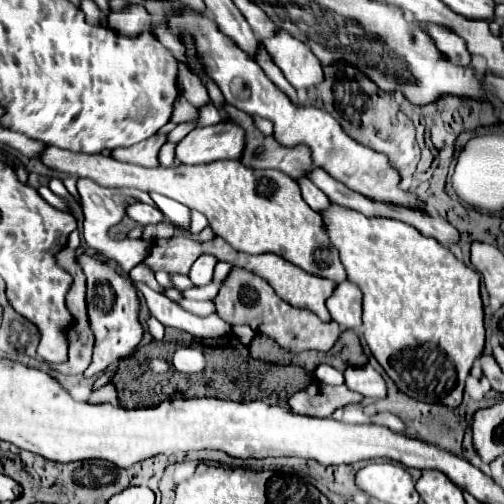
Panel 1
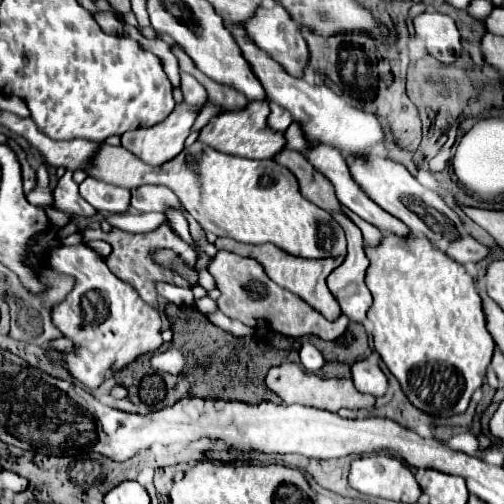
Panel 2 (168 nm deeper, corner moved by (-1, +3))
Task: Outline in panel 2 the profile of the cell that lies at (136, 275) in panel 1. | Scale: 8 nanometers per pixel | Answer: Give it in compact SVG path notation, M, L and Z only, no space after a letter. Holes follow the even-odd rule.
M161 282L157 286L159 286L159 296L167 298L169 302L173 302L181 308L191 308L193 302L195 302L191 288L177 288L177 286L171 286L171 284L165 284L165 282Z

